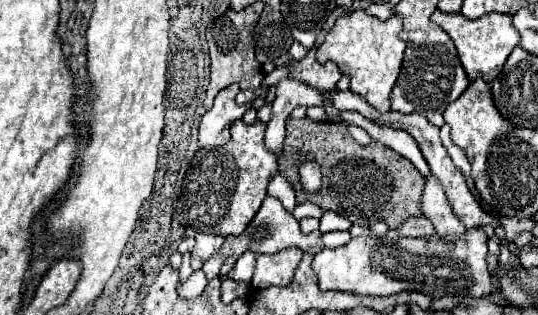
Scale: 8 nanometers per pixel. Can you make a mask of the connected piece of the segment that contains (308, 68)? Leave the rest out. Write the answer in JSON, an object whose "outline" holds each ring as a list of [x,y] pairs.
{"outline":[[[312,48],[302,60],[292,60],[288,66],[276,67],[272,72],[265,74],[263,84],[276,86],[280,80],[292,77],[300,82],[308,82],[312,88],[334,86],[340,80],[342,72],[334,62],[320,64],[316,60],[316,48]]]}

